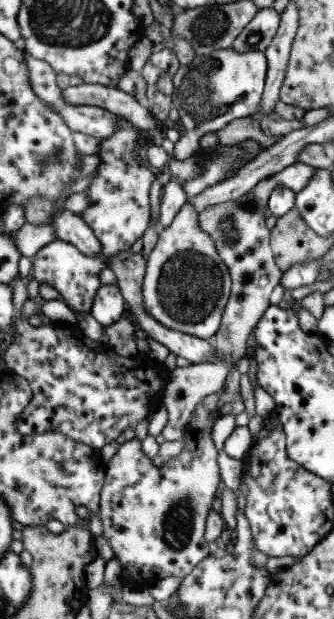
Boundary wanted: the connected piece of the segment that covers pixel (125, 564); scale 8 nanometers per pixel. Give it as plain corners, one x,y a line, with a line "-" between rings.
201,401
196,404
193,412
193,419
190,419
189,423
186,424
184,434
181,436
181,442
183,443
183,449
173,459
167,459
161,467
154,466
141,451
141,444
137,439
131,439
129,441
119,440
119,447
113,457
105,464
105,472
103,484
99,491
99,502
98,502
98,513
101,521
102,535
105,537
109,548
113,551
113,557
117,559
119,568
122,571
123,586
131,588
131,590
139,589
151,589
154,582
157,582
165,577
175,577
179,581
187,574
191,573
193,567
198,563
201,563
206,557
210,556
208,553
208,546
204,539
204,522
206,521
207,513
212,509
211,502
213,502
213,494
217,490
217,484
219,484
220,474
218,464
216,463
217,449
213,444
212,438
210,437
211,421
207,418
207,414
215,413
218,416
221,414
218,410
209,411
201,407

